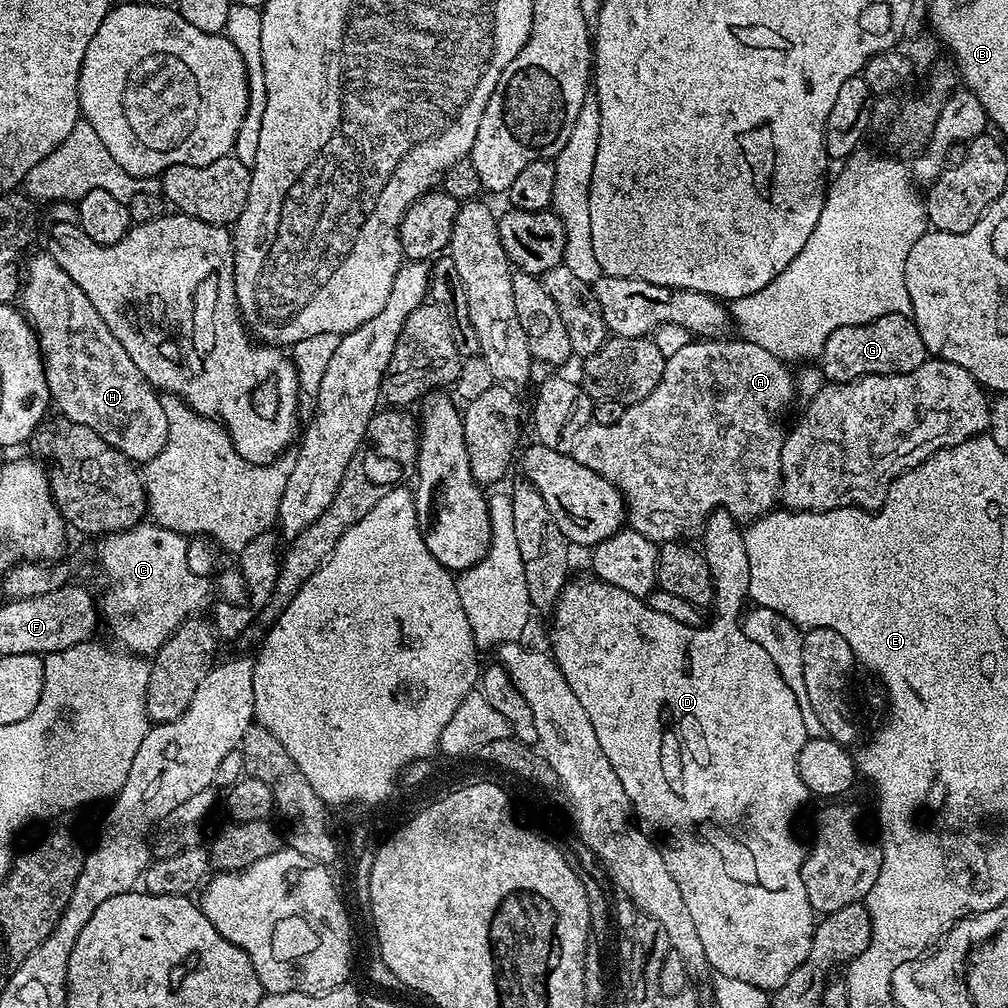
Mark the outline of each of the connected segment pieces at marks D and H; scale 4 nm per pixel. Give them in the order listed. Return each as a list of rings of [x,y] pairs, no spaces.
[[[723,510],[714,511],[708,516],[707,522],[704,523],[702,529],[703,540],[702,548],[705,553],[713,554],[712,552],[716,552],[716,560],[714,556],[714,579],[716,581],[714,609],[716,608],[716,613],[713,614],[712,621],[709,624],[704,622],[699,626],[685,626],[682,622],[674,622],[674,618],[666,618],[666,614],[658,614],[658,610],[650,610],[641,597],[634,594],[626,594],[626,590],[618,590],[618,586],[610,586],[605,580],[597,580],[595,575],[587,574],[588,576],[580,576],[577,580],[576,577],[569,579],[567,586],[565,586],[558,598],[554,609],[556,621],[552,624],[550,655],[556,661],[556,665],[562,670],[566,682],[570,682],[570,690],[574,690],[574,695],[578,698],[578,702],[582,702],[582,707],[586,709],[586,715],[590,718],[590,726],[594,726],[594,734],[602,746],[602,751],[606,753],[606,758],[610,758],[610,766],[614,766],[614,774],[618,774],[618,782],[622,782],[622,790],[626,790],[631,811],[637,817],[640,815],[649,824],[647,827],[658,837],[662,858],[666,862],[671,876],[674,877],[674,882],[678,882],[678,890],[686,902],[686,907],[690,909],[694,926],[698,929],[698,938],[702,941],[702,950],[706,950],[709,969],[716,976],[738,978],[738,982],[750,982],[750,986],[760,988],[764,992],[771,994],[782,986],[782,982],[786,982],[786,978],[790,978],[790,974],[794,974],[794,970],[798,970],[798,966],[802,966],[802,962],[810,954],[812,931],[814,931],[818,923],[817,917],[810,906],[810,898],[806,898],[806,886],[802,886],[802,866],[806,855],[806,844],[805,841],[802,842],[796,837],[796,815],[799,814],[800,807],[807,800],[810,800],[807,786],[802,782],[802,778],[798,778],[798,754],[802,754],[802,746],[809,740],[810,733],[806,730],[806,722],[802,722],[802,710],[798,710],[798,698],[794,698],[794,690],[790,690],[790,686],[786,686],[786,682],[782,678],[782,674],[778,674],[778,666],[774,666],[770,654],[766,654],[766,650],[762,650],[762,646],[758,646],[758,642],[750,642],[750,638],[746,638],[742,627],[742,613],[745,611],[748,591],[750,590],[750,558],[746,558],[746,546],[744,545],[744,534],[741,525],[728,512]]]
[[[36,256],[29,262],[28,269],[23,269],[18,304],[40,340],[48,394],[51,403],[60,407],[59,415],[73,424],[94,430],[94,434],[101,436],[114,450],[126,454],[130,461],[147,462],[162,451],[167,444],[168,430],[161,397],[142,370],[134,366],[130,354],[122,350],[122,342],[110,334],[110,326],[106,326],[102,314],[94,310],[90,298],[82,294],[78,282],[74,282],[52,256]]]

